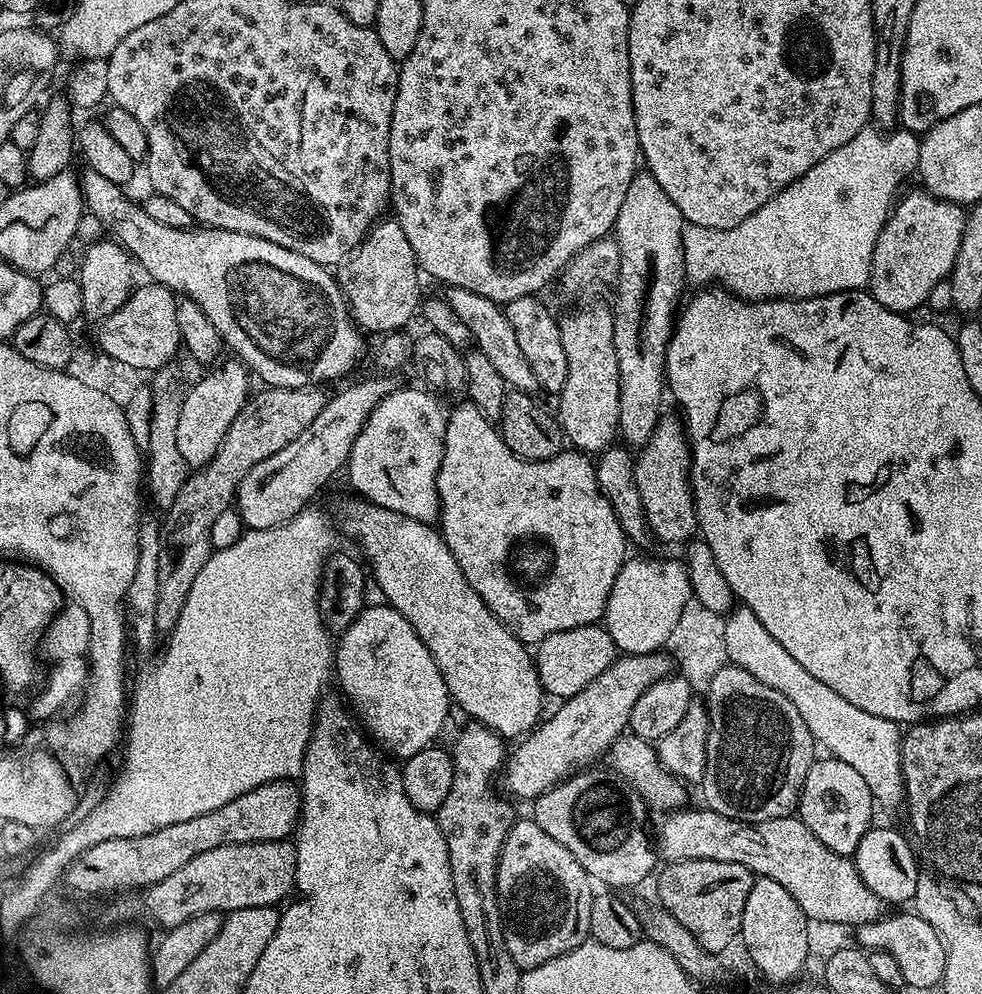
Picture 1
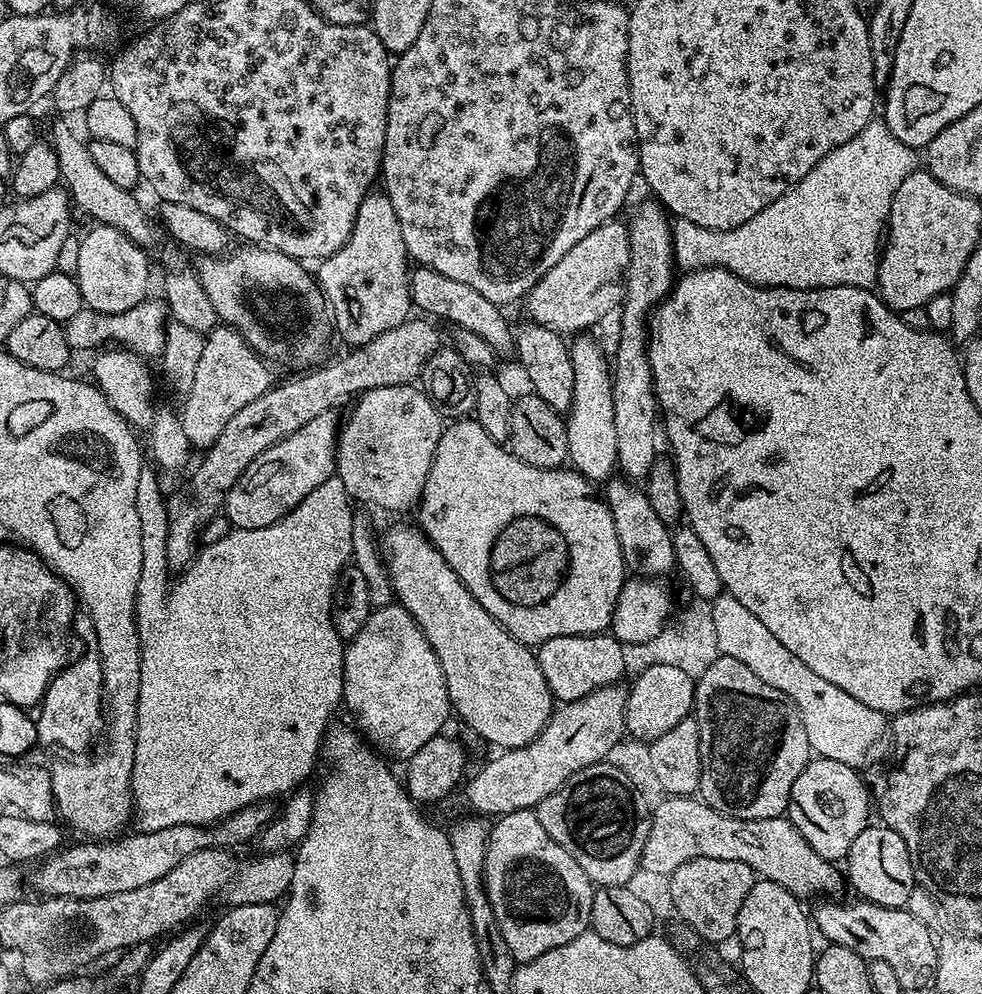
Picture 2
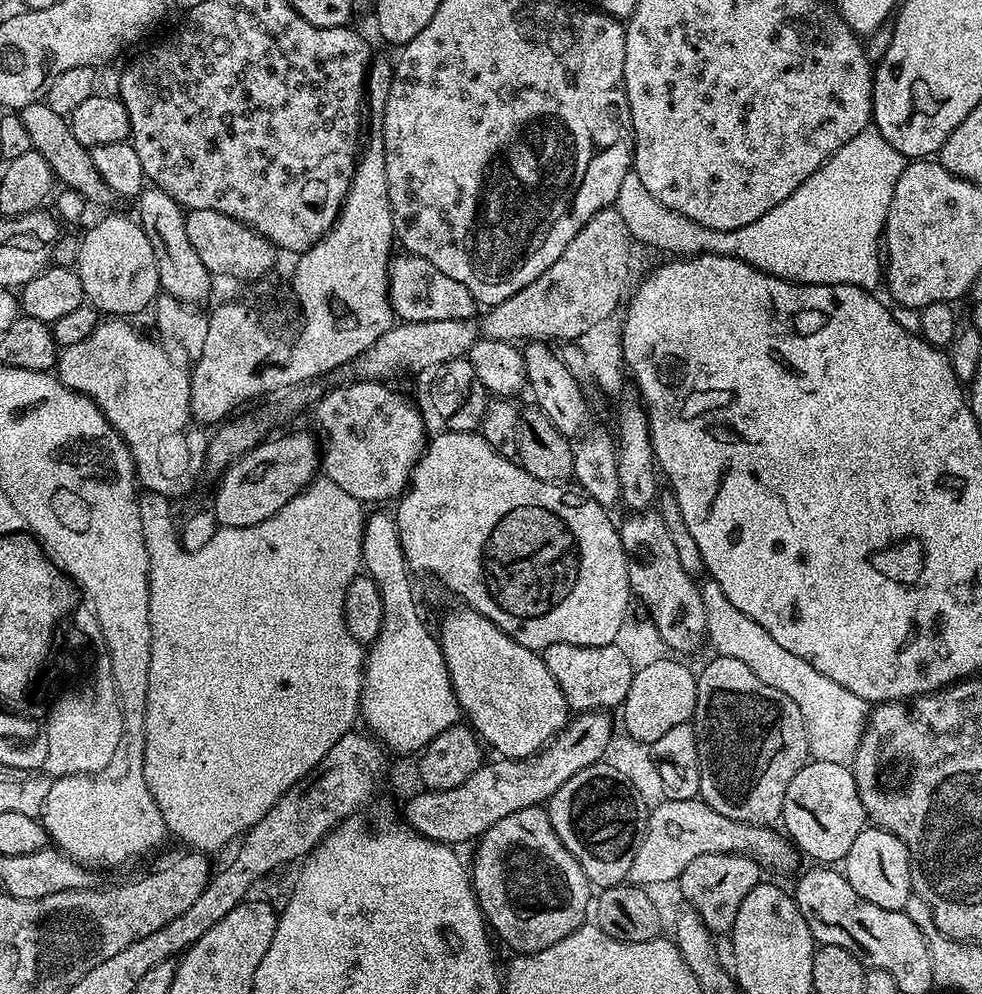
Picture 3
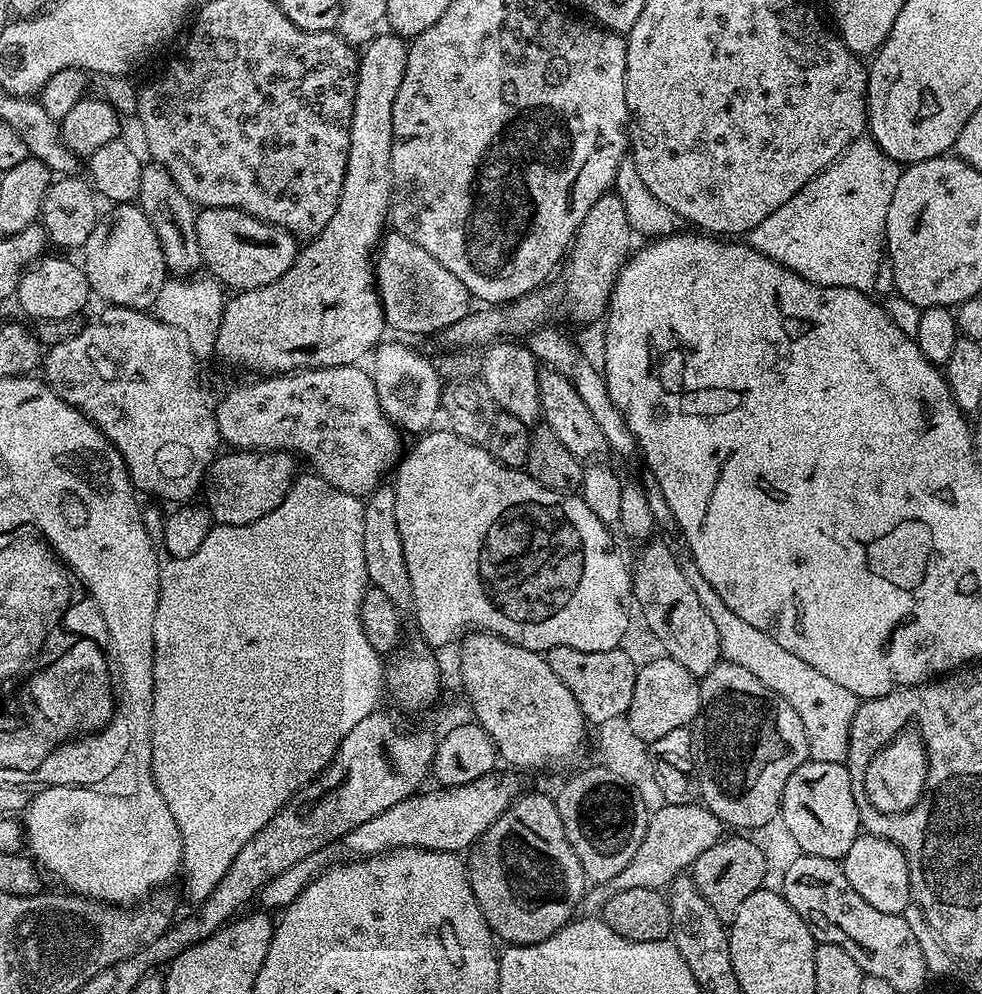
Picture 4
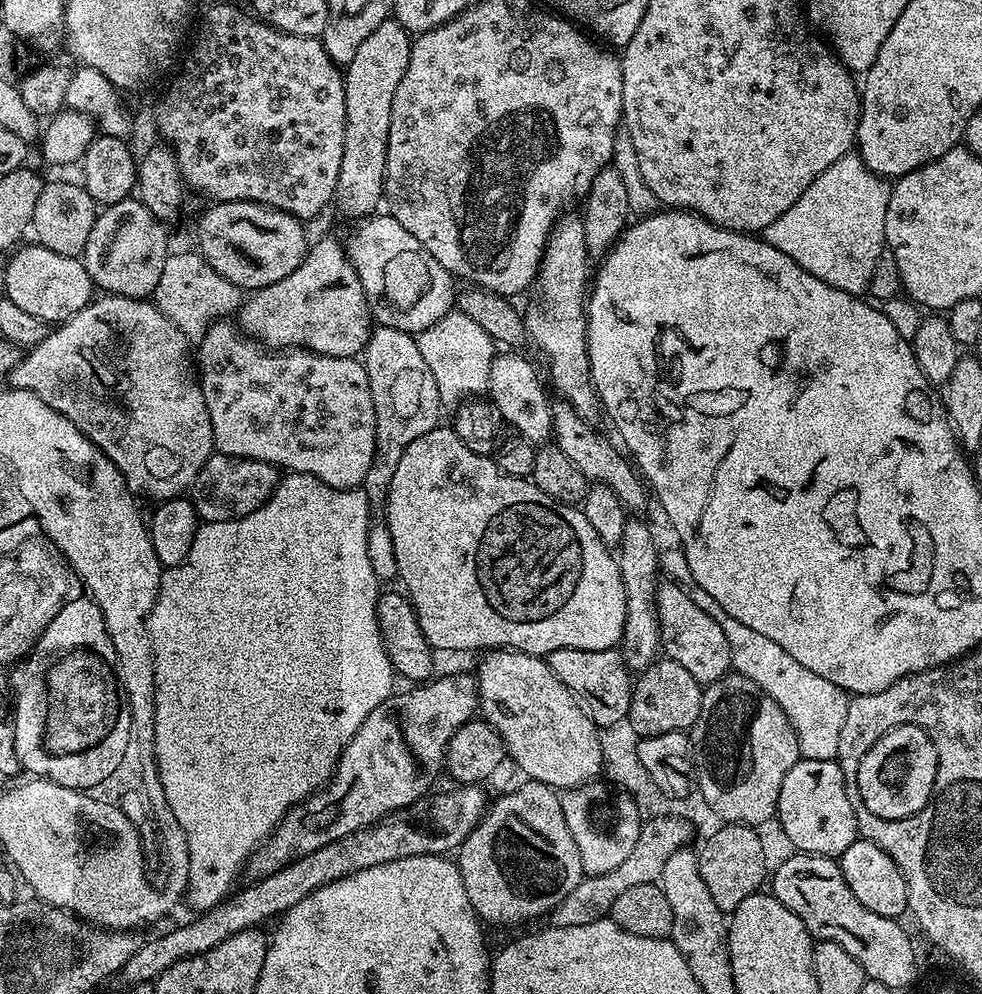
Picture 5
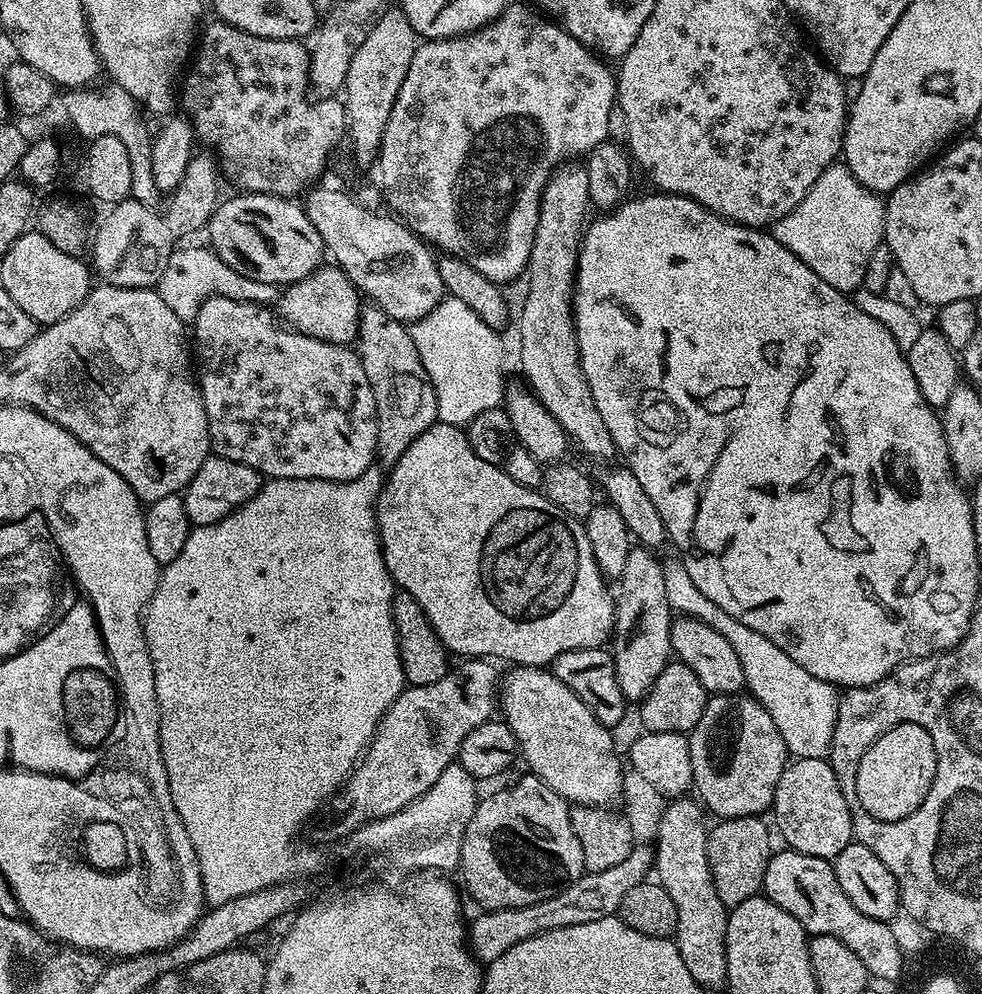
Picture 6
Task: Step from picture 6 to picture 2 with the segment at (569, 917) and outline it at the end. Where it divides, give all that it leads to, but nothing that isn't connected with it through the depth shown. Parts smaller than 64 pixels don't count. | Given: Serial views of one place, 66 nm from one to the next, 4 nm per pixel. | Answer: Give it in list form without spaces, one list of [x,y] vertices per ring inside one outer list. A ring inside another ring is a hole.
[[[668,796],[664,798],[657,808],[653,807],[650,812],[652,825],[646,838],[646,846],[642,850],[640,868],[643,871],[653,872],[656,876],[667,878],[671,876],[678,866],[690,862],[697,856],[698,858],[722,858],[726,862],[746,862],[750,870],[756,873],[757,877],[770,882],[778,882],[790,894],[798,898],[804,896],[816,896],[819,892],[836,892],[842,884],[842,872],[831,860],[824,860],[822,854],[818,854],[802,838],[802,834],[794,827],[792,821],[784,816],[774,818],[758,818],[757,820],[743,820],[722,814],[714,810],[710,805],[705,804],[699,798],[692,796]]]

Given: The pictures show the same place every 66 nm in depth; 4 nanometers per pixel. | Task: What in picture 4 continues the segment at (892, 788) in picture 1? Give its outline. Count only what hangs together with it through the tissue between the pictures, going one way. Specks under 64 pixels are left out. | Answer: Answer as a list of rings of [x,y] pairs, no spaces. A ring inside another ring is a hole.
[[[691,558],[681,559],[680,569],[682,574],[686,574],[690,586],[694,586],[702,606],[706,606],[706,614],[710,614],[714,627],[718,629],[721,657],[738,666],[746,666],[746,670],[750,670],[750,674],[754,674],[758,682],[770,686],[770,690],[774,690],[779,696],[786,698],[790,706],[794,706],[798,718],[802,718],[802,726],[806,726],[808,755],[811,759],[845,763],[848,759],[848,739],[856,713],[857,696],[838,686],[838,682],[826,678],[826,674],[814,670],[814,666],[802,662],[798,654],[790,654],[790,650],[778,646],[778,642],[774,642],[770,634],[757,630],[750,626],[750,622],[738,618],[738,614],[734,614],[734,610],[730,610],[730,606],[726,606],[726,602],[718,598],[718,590],[714,590],[714,586],[710,586],[710,582],[702,578],[698,566]]]

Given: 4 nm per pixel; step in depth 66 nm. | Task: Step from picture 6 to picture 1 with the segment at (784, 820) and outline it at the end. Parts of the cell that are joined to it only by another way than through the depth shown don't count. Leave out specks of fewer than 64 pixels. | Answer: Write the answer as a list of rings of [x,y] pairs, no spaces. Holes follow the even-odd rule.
[[[831,758],[813,760],[806,774],[806,782],[802,782],[800,787],[798,815],[814,838],[822,842],[822,846],[840,856],[855,857],[858,842],[862,842],[869,828],[873,827],[872,808],[874,801],[870,787],[862,779],[862,774],[854,770],[854,766],[846,766],[846,762]]]

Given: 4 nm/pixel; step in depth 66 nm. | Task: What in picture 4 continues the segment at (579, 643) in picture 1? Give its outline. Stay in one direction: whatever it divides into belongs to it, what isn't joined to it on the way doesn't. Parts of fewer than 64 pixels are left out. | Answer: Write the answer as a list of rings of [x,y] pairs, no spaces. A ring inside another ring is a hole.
[[[554,646],[546,654],[546,659],[550,670],[554,670],[554,674],[558,674],[558,678],[562,678],[566,690],[570,690],[570,694],[574,694],[574,702],[578,702],[585,721],[597,726],[605,722],[606,718],[628,715],[630,698],[634,698],[634,682],[636,681],[638,666],[623,653],[621,648],[614,650],[574,650],[574,646]]]

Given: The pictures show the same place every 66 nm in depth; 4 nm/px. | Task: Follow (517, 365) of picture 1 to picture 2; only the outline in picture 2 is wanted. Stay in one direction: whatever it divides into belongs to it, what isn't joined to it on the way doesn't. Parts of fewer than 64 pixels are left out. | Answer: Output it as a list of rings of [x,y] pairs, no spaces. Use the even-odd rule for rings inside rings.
[[[417,267],[411,273],[408,285],[413,305],[417,309],[421,308],[425,312],[421,312],[425,317],[435,318],[437,321],[449,320],[449,325],[474,330],[478,338],[486,338],[486,342],[497,354],[513,351],[513,325],[508,325],[507,318],[500,313],[503,312],[501,305],[490,302],[490,298],[482,298],[478,290],[457,282],[455,278],[446,278],[446,274],[438,274],[438,270],[422,267]],[[432,316],[437,316],[437,318]]]

